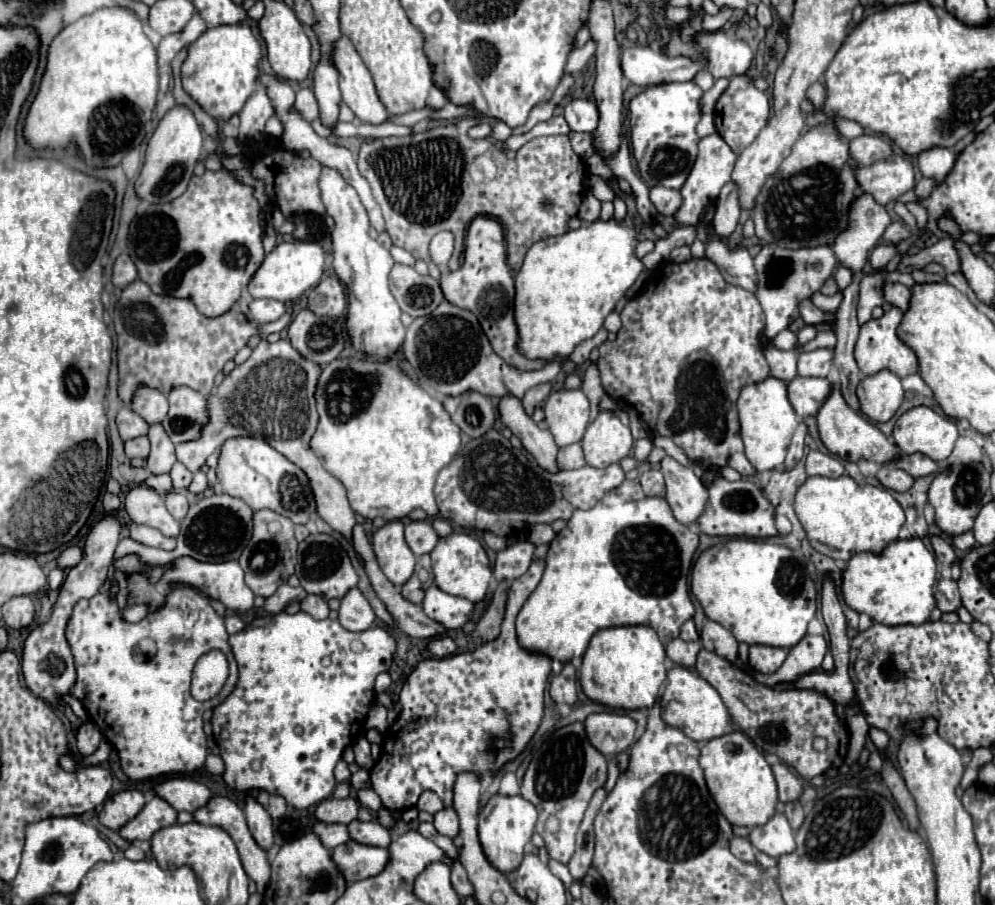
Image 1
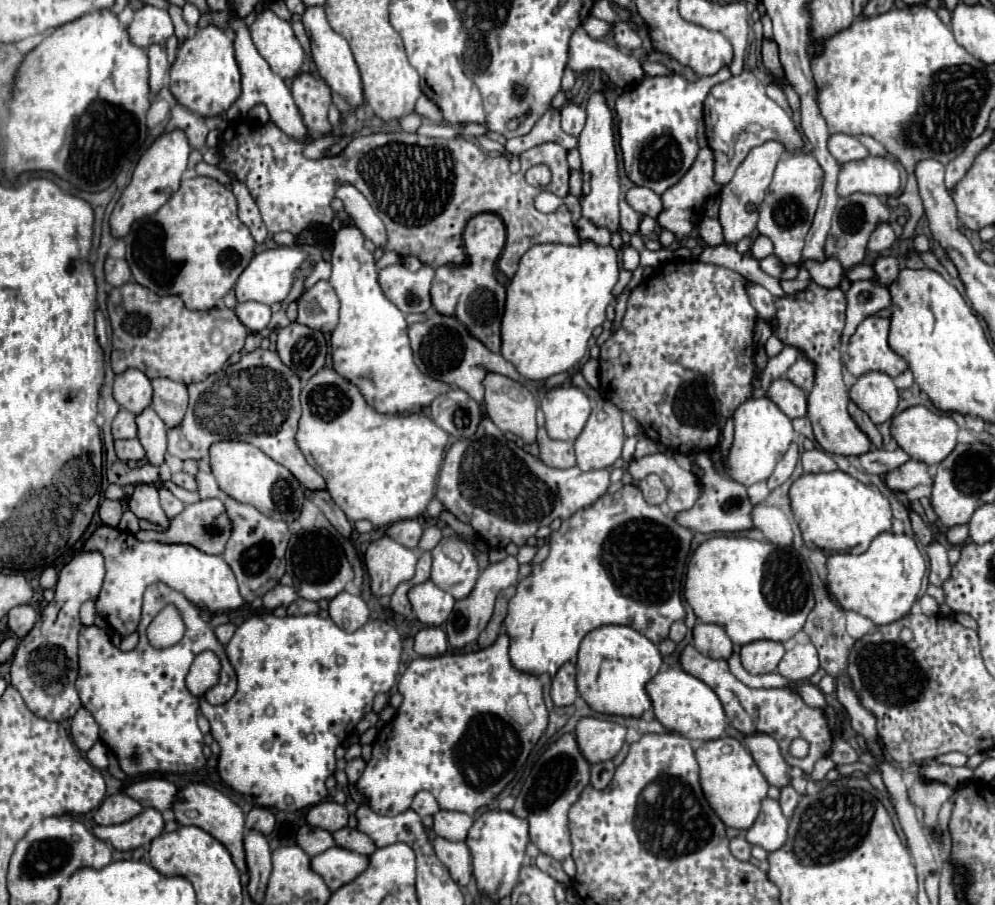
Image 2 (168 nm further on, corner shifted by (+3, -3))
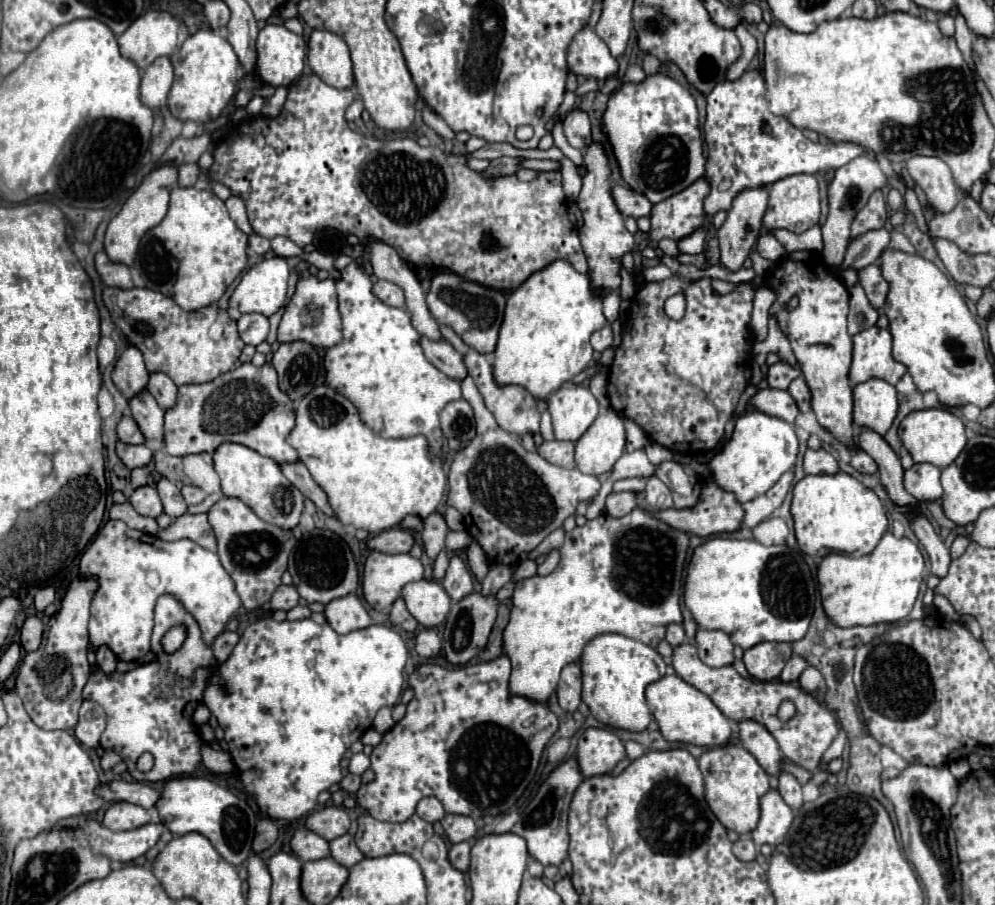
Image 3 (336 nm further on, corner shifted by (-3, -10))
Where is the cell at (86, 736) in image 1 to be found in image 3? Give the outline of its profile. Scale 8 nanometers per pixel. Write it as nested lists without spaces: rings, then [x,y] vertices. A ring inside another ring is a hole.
[[[85,700],[79,710],[79,722],[75,726],[75,736],[85,748],[97,748],[101,734],[105,730],[105,710],[91,700]]]

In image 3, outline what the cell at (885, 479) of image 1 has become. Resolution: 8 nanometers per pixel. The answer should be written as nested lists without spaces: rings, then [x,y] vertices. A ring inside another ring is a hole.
[[[913,464],[909,470],[905,470],[905,490],[919,502],[937,500],[943,494],[939,474],[941,470],[933,464]]]

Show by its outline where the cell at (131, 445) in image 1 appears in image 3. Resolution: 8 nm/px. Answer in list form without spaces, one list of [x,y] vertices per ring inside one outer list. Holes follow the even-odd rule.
[[[117,442],[117,456],[123,460],[127,468],[141,468],[147,466],[153,458],[153,452],[141,444],[141,446],[129,446],[123,442]]]

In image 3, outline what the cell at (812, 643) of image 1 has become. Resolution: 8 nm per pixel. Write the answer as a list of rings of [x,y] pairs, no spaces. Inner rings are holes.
[[[795,654],[795,656],[791,656],[789,662],[785,664],[785,668],[783,668],[783,672],[781,672],[781,680],[783,680],[783,682],[795,682],[795,680],[799,680],[801,672],[803,672],[805,668],[809,668],[809,666],[811,666],[811,664],[809,664],[803,656]]]

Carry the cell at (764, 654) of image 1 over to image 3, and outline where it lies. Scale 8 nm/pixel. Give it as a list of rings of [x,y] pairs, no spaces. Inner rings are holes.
[[[761,642],[745,650],[743,662],[747,672],[761,682],[777,680],[785,662],[791,658],[791,646],[785,642]]]

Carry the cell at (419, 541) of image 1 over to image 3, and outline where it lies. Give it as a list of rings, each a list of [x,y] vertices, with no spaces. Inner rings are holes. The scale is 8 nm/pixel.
[[[391,528],[367,540],[367,546],[379,552],[409,552],[413,544],[415,544],[413,532],[405,528]]]

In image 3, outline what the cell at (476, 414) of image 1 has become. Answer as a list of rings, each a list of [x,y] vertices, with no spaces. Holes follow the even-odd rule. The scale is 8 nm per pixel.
[[[467,400],[449,402],[441,410],[441,430],[445,438],[457,438],[461,444],[475,438],[475,418]]]

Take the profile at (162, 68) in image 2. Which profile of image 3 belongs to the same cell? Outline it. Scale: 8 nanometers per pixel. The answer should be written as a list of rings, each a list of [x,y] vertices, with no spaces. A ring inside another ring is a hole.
[[[169,56],[157,58],[145,68],[141,78],[141,100],[149,108],[163,108],[167,104],[169,88],[173,84],[173,64]]]

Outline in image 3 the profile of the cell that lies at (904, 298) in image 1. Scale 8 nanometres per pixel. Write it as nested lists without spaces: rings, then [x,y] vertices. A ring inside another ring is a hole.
[[[857,284],[851,290],[851,310],[849,310],[849,334],[855,336],[871,326],[877,324],[879,320],[879,310],[869,302],[865,296],[865,290]]]

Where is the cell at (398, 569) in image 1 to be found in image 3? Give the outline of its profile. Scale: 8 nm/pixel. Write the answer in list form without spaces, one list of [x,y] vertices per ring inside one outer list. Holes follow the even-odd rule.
[[[371,552],[365,560],[363,594],[371,608],[385,610],[399,598],[405,584],[421,578],[423,564],[411,554]]]

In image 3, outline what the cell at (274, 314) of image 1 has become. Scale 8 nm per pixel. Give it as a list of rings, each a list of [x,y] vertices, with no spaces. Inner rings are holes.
[[[243,314],[237,320],[239,326],[239,334],[243,338],[245,344],[261,344],[263,340],[267,340],[269,334],[269,318],[263,314]]]

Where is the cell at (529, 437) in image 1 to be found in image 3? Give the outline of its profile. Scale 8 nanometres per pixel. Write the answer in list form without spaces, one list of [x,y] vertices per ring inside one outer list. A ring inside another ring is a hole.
[[[439,326],[441,334],[445,340],[449,340],[463,356],[465,356],[465,364],[469,368],[469,376],[475,380],[481,396],[485,398],[485,406],[493,412],[497,424],[515,436],[525,436],[525,434],[535,434],[539,432],[539,410],[537,410],[537,400],[523,388],[523,386],[515,386],[515,384],[507,384],[507,386],[499,386],[495,382],[493,376],[493,354],[479,354],[473,352],[473,348],[469,348],[467,344],[463,344],[463,340],[449,328],[449,326]]]

